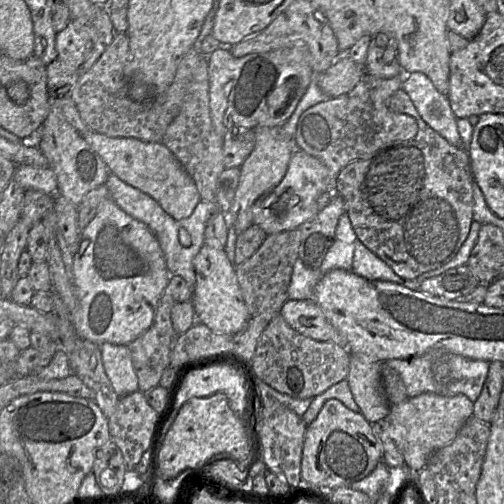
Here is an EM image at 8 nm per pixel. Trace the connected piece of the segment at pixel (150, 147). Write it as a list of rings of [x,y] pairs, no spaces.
[[[97,132],[81,136],[99,154],[111,173],[154,198],[174,219],[189,217],[202,200],[192,177],[163,144],[147,143],[135,138],[108,137]]]

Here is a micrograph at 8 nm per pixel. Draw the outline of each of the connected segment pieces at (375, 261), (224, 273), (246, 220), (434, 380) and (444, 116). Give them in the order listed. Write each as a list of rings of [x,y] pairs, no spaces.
[[[358,238],[355,241],[352,271],[367,280],[389,281],[411,290],[419,290],[420,287],[420,283],[415,279],[403,279],[398,276],[390,266],[363,245]]]
[[[204,244],[193,260],[196,284],[191,302],[199,322],[220,334],[235,335],[242,331],[251,315],[238,283],[235,265],[230,262],[224,249]]]
[[[257,127],[255,131],[255,146],[251,154],[240,167],[239,185],[228,213],[223,213],[227,227],[233,227],[237,234],[253,225],[252,208],[263,194],[276,187],[284,177],[293,152],[296,150],[295,138],[290,139],[281,127]]]
[[[429,350],[409,359],[390,359],[381,363],[386,363],[399,373],[406,386],[408,398],[423,393],[447,397],[464,394],[475,402],[480,396],[489,370],[489,362],[485,360],[474,360],[445,350]]]
[[[421,72],[404,75],[401,89],[407,93],[424,122],[451,145],[464,148],[458,132],[457,118],[449,100]]]

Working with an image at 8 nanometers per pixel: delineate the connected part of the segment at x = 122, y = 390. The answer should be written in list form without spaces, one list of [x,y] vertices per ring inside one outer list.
[[[106,342],[99,348],[104,370],[119,398],[138,391],[138,378],[128,346]]]

